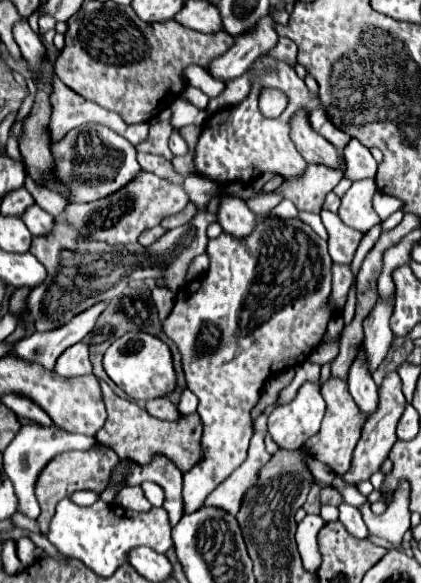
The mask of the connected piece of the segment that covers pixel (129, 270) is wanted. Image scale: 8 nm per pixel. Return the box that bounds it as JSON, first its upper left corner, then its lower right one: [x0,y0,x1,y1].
[26,156,216,332]

